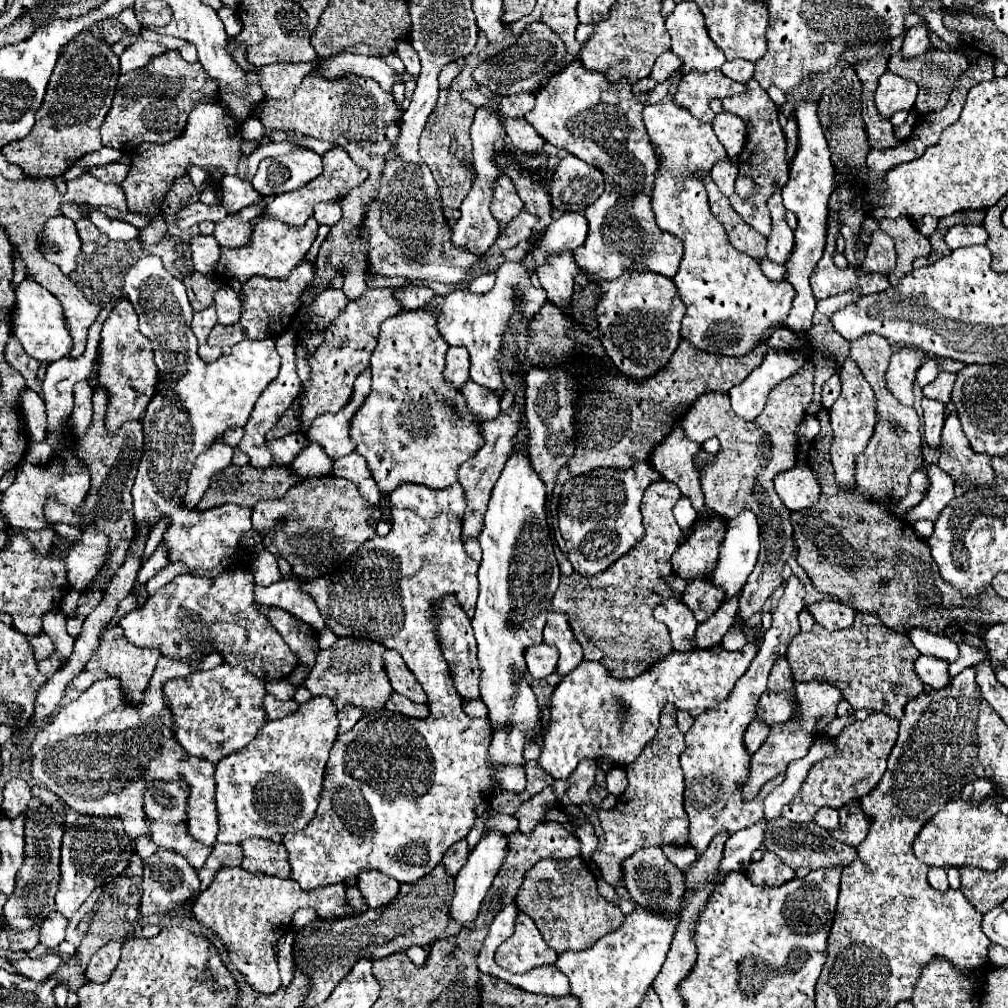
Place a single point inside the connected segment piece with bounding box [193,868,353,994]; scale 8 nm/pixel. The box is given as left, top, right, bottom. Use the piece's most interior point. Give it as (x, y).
(249, 912)

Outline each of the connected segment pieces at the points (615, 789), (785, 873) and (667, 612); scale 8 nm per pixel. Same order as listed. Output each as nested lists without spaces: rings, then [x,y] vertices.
[[[617,766],[607,774],[607,790],[613,796],[621,796],[623,790],[627,788],[627,776],[625,776],[625,768]]]
[[[765,852],[759,862],[751,862],[745,870],[749,880],[755,886],[781,886],[795,878],[795,870],[787,868],[781,858],[777,858],[775,852]]]
[[[673,598],[663,600],[653,610],[653,616],[655,616],[655,620],[663,622],[669,628],[675,650],[685,652],[685,650],[693,650],[695,648],[693,636],[695,636],[697,620],[693,618],[693,612],[683,602],[677,602]]]

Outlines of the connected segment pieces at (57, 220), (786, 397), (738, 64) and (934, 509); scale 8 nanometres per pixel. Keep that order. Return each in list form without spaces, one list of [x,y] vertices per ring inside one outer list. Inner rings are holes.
[[[53,216],[47,220],[43,234],[39,236],[39,250],[45,260],[69,276],[75,270],[77,254],[81,252],[75,224],[65,216]]]
[[[805,362],[803,370],[789,380],[783,380],[769,392],[765,410],[757,420],[745,420],[741,416],[731,416],[729,394],[723,392],[705,392],[699,396],[689,412],[683,416],[681,424],[685,428],[687,438],[703,444],[716,437],[721,442],[717,458],[701,470],[701,488],[705,494],[705,506],[715,510],[723,518],[733,518],[745,508],[757,512],[761,524],[761,552],[751,572],[747,584],[739,596],[739,616],[747,620],[751,614],[761,612],[765,600],[783,584],[781,570],[793,554],[793,528],[789,522],[789,510],[779,500],[773,478],[797,464],[797,430],[801,420],[807,414],[807,406],[813,398],[813,380],[815,380],[815,364]]]
[[[731,60],[731,62],[725,62],[721,66],[721,72],[735,80],[735,82],[741,82],[741,84],[747,84],[751,78],[753,78],[753,72],[755,72],[755,64],[753,62],[747,62],[747,60]]]
[[[937,464],[927,466],[927,474],[931,480],[931,488],[929,494],[921,500],[921,506],[915,506],[913,512],[907,514],[909,522],[915,520],[931,520],[935,522],[941,514],[941,510],[947,506],[947,502],[955,496],[955,482],[951,476],[947,476],[947,472],[943,472]]]

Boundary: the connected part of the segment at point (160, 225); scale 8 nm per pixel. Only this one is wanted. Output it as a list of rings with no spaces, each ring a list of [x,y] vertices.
[[[157,218],[145,230],[141,230],[139,238],[141,238],[143,244],[157,244],[157,242],[161,242],[165,238],[165,222],[161,218]]]

